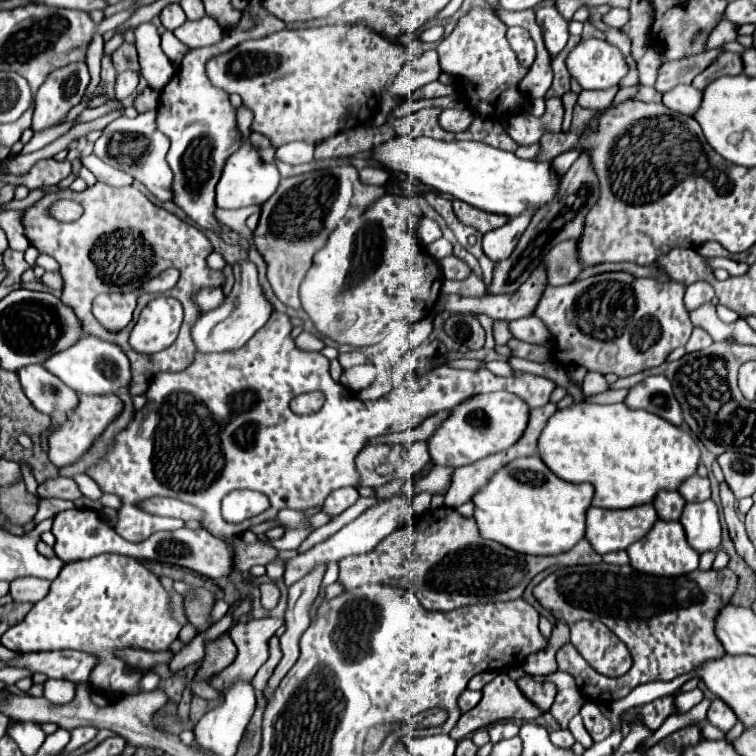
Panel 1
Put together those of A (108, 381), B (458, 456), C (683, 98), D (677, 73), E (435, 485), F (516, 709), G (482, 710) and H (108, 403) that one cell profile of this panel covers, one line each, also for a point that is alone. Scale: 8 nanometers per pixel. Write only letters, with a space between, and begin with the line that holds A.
A
B
C
D
E
F G
H

